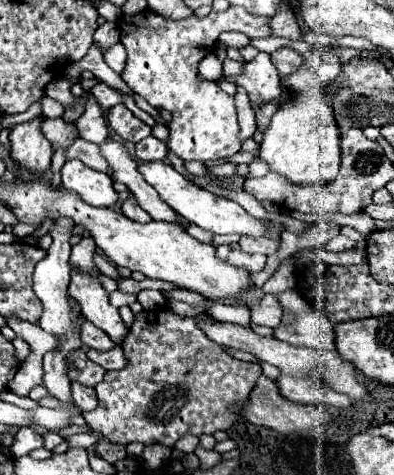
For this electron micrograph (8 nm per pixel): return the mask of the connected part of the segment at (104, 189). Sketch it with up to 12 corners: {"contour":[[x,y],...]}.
{"contour":[[65,161],[63,187],[95,207],[119,199],[107,173]]}

